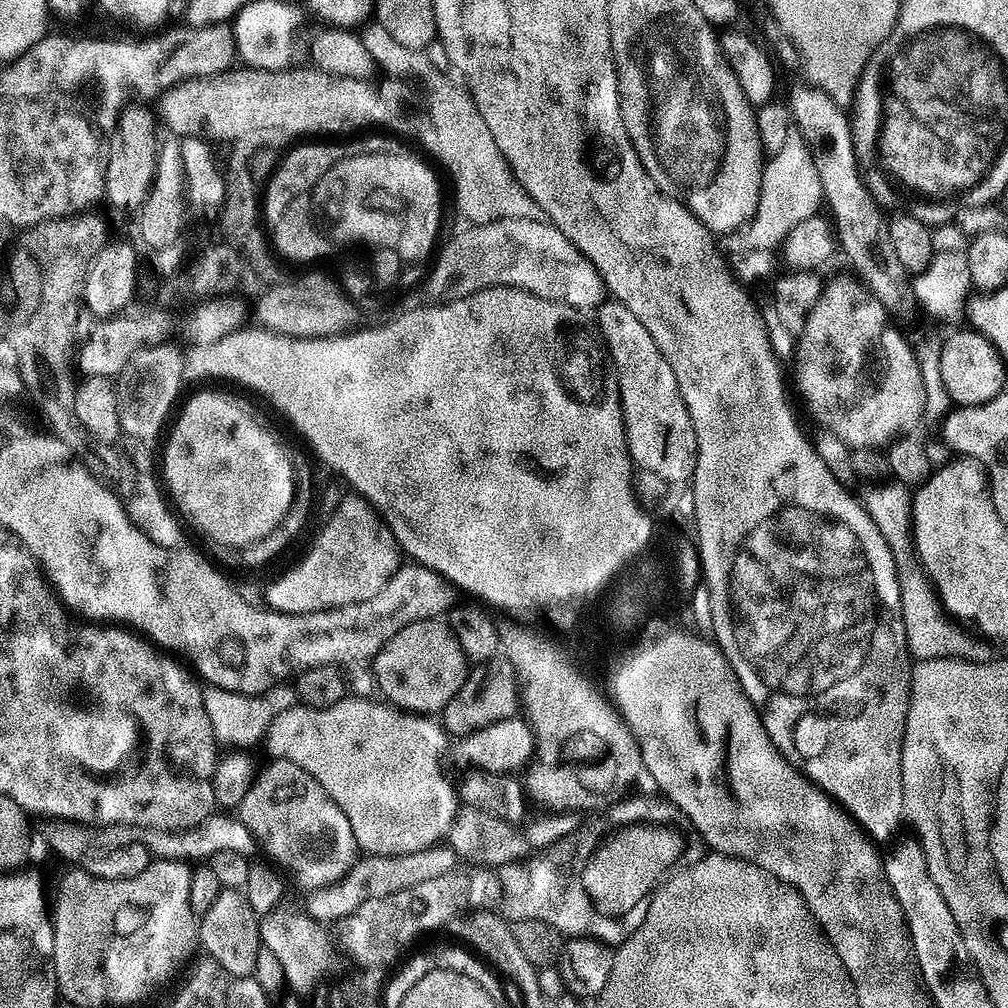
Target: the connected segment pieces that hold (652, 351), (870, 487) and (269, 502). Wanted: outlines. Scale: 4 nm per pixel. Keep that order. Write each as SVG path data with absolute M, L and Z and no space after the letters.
M605 299L594 315L596 328L604 339L603 347L616 370L620 408L624 412L624 433L633 465L659 474L670 486L687 485L694 474L698 442L674 370L670 370L670 362L662 358L662 350L658 350L646 326L642 326L642 322L638 322L638 318L617 300Z
M893 480L870 482L862 487L860 501L870 514L875 526L886 538L894 558L896 577L899 584L899 601L902 602L902 620L906 629L906 640L909 655L915 660L936 660L939 657L968 660L981 664L995 659L991 645L984 640L972 640L957 625L944 615L935 589L927 579L927 573L919 565L915 554L915 543L912 539L912 494L905 484Z
M200 392L197 396L192 396L184 404L184 409L180 412L180 417L176 420L176 425L167 433L168 445L164 448L164 476L168 479L168 488L172 491L171 499L180 503L179 511L188 512L188 516L204 532L209 532L218 543L223 546L242 548L245 544L253 544L256 540L266 538L270 530L274 530L282 522L284 515L288 513L288 508L292 504L292 494L294 491L294 475L292 476L292 464L288 461L288 456L276 445L276 440L260 424L255 424L238 405L232 400L227 400L224 396L219 396L216 392Z

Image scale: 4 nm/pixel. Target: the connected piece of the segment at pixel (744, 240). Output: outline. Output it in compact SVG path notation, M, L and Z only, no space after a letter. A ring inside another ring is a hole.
M799 134L786 138L782 150L771 153L772 160L760 169L760 193L756 198L756 209L748 223L739 229L738 247L742 250L779 249L784 240L806 218L817 215L824 204L822 182L818 182L818 170L812 161L807 144Z

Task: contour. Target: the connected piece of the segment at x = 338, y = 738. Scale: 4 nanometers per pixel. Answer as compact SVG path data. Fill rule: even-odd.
M345 695L343 700L334 702L334 706L326 706L325 708L293 706L284 710L272 724L271 730L267 734L266 745L268 744L269 752L267 755L272 758L289 760L298 766L302 766L302 770L309 772L319 782L322 790L326 790L326 794L330 794L330 798L334 798L334 802L338 802L338 807L342 810L342 814L346 814L346 819L350 821L350 830L354 830L356 847L361 853L370 856L414 854L418 850L426 850L441 843L453 831L458 813L457 785L455 784L454 786L448 781L448 776L444 773L444 764L440 761L444 756L444 751L448 748L448 743L450 743L448 733L444 731L437 721L436 724L432 721L435 719L431 715L405 712L404 709L397 708L387 702L381 702L379 699L376 699L377 701L367 700L364 696L352 695Z

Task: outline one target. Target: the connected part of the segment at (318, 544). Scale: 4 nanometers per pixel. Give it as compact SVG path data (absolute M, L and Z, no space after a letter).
M345 495L333 516L318 529L320 533L308 553L265 590L263 603L273 612L306 614L366 602L400 569L402 553L394 534L360 496Z

